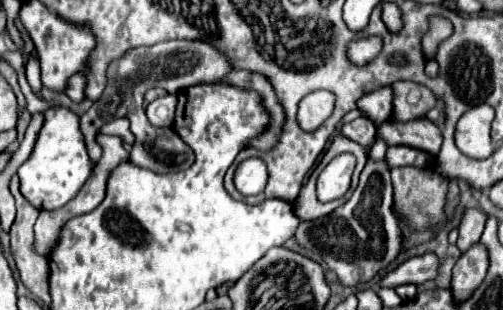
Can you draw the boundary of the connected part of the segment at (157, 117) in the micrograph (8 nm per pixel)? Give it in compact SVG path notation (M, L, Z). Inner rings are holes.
M164 95L154 99L146 107L150 123L158 127L170 127L174 121L174 107L176 107L176 95Z

